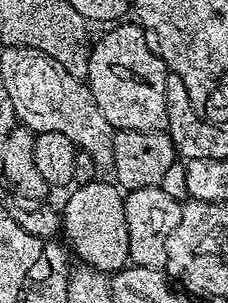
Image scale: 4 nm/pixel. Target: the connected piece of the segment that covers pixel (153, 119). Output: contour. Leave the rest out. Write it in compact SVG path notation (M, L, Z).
M128 21L113 25L109 29L113 30L97 46L95 43L91 47L86 85L94 96L94 104L98 104L98 112L102 112L113 130L154 134L163 131L168 124L166 80L170 71L165 66L164 59L150 45L144 27L135 21Z

